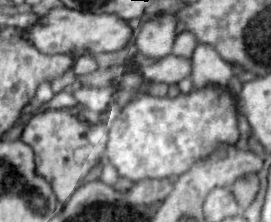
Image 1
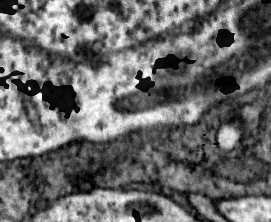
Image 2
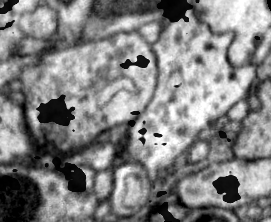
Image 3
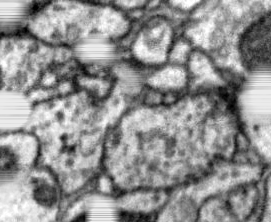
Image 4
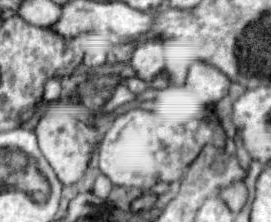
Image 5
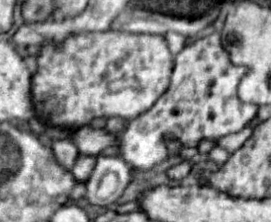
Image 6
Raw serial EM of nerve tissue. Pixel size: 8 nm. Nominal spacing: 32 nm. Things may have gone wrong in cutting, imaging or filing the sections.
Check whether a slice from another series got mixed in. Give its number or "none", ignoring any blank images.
2

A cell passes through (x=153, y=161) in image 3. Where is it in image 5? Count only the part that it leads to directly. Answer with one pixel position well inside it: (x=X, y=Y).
(x=68, y=145)

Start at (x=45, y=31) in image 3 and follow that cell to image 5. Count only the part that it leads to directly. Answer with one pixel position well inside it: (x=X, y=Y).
(x=215, y=213)

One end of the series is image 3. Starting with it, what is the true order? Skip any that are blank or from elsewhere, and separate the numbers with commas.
3, 6, 4, 1, 5

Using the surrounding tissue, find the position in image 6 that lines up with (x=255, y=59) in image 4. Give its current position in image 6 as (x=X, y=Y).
(x=10, y=148)

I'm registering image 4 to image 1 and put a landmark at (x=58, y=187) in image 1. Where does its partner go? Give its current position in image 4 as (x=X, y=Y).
(x=63, y=177)

